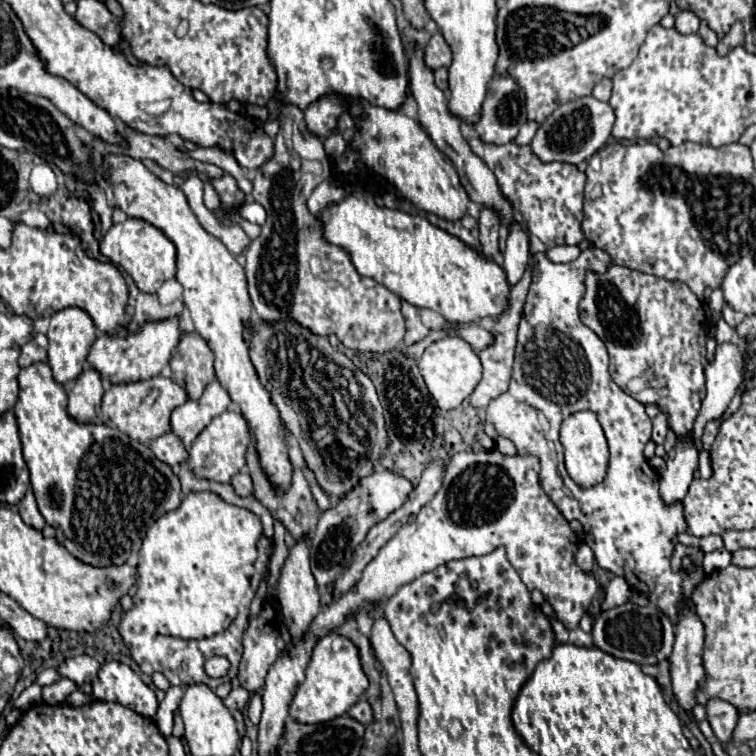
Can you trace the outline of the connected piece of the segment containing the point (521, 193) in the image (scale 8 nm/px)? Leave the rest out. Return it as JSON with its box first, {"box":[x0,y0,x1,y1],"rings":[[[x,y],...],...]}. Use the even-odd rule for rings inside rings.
{"box":[479,142,585,248],"rings":[[[515,142],[503,146],[485,144],[483,156],[479,158],[497,176],[503,196],[523,216],[529,234],[537,236],[547,248],[561,244],[579,244],[585,238],[581,230],[585,174],[579,172],[577,166],[565,162],[541,162],[529,144],[519,146]]]}

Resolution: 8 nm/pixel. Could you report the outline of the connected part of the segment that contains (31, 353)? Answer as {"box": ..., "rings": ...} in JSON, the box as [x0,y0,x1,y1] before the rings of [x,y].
{"box":[19,334,47,368],"rings":[[[35,334],[33,340],[21,348],[21,356],[19,356],[21,368],[27,368],[37,362],[47,362],[47,336],[45,334]]]}

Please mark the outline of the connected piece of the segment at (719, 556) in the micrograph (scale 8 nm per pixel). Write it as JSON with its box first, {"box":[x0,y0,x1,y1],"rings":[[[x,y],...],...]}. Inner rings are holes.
{"box":[703,548,731,574],"rings":[[[725,548],[709,552],[709,554],[703,556],[703,570],[705,570],[705,574],[709,574],[713,570],[727,568],[729,564],[731,564],[731,552],[727,552]]]}

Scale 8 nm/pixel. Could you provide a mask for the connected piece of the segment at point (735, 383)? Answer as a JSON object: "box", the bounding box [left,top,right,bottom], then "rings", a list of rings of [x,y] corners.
{"box":[693,340,755,452],"rings":[[[745,340],[725,342],[725,344],[721,344],[721,346],[717,346],[717,350],[715,350],[715,360],[713,360],[711,364],[707,364],[707,368],[705,368],[707,396],[705,396],[705,400],[703,400],[703,404],[701,404],[701,412],[699,412],[699,416],[697,416],[697,420],[695,420],[695,428],[693,428],[693,444],[695,444],[695,448],[697,448],[699,452],[703,450],[701,436],[703,436],[705,424],[707,424],[709,420],[719,418],[719,416],[725,412],[725,408],[729,406],[731,398],[735,396],[741,380],[749,380],[749,378],[753,376],[753,368],[755,368],[753,360],[743,360],[745,346],[747,346]]]}

